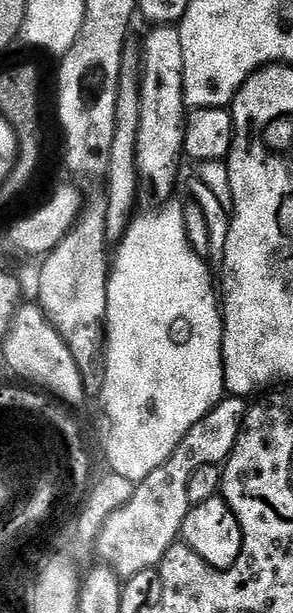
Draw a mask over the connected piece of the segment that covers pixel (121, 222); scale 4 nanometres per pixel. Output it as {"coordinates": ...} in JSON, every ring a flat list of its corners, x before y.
{"coordinates":[[132,54,125,55,124,65,120,71,118,102,116,103,116,129,114,146,110,152,110,170,106,181,108,209,106,210,106,230,109,241,119,241,133,219,132,207,136,204,136,186,138,188,138,165,136,147,138,146,138,122,140,121,140,78,138,60]]}

